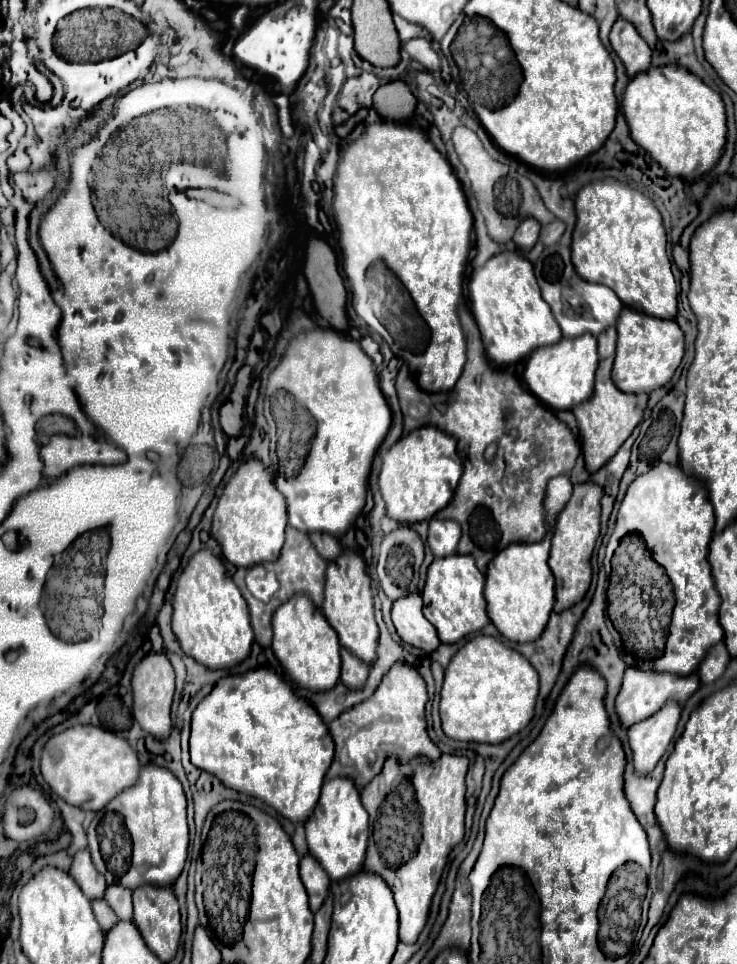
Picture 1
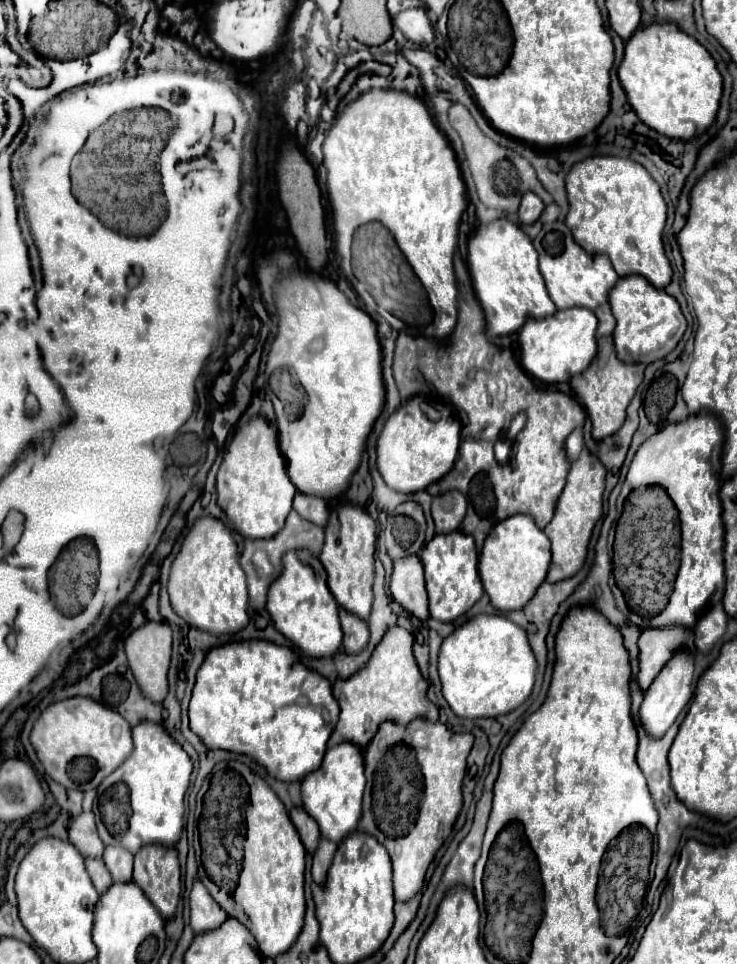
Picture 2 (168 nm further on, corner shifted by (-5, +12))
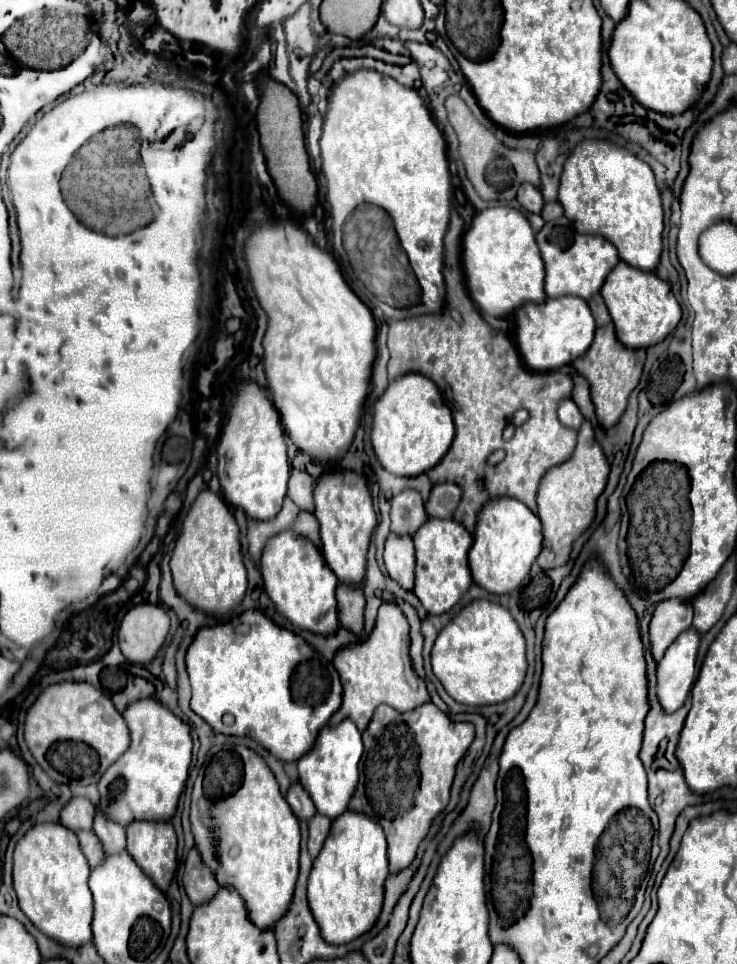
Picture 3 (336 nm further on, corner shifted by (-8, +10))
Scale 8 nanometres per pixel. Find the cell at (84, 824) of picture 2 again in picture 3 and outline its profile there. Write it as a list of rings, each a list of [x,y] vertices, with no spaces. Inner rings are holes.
[[[73,796],[59,814],[59,822],[71,830],[91,830],[93,828],[93,804],[89,798],[83,796]]]

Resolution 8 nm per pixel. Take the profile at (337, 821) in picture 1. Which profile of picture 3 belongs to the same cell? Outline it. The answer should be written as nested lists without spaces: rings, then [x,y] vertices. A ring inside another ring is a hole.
[[[343,720],[335,726],[323,726],[317,734],[317,740],[313,744],[313,750],[297,760],[299,770],[299,782],[309,792],[311,800],[315,802],[317,812],[337,818],[347,810],[347,804],[355,792],[357,780],[359,780],[359,760],[363,756],[363,744],[361,744],[361,732],[357,730],[353,720]]]

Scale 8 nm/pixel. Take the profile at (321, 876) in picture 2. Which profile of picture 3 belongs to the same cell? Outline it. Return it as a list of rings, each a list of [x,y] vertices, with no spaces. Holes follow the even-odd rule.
[[[315,814],[309,820],[309,842],[307,842],[307,846],[309,846],[309,854],[313,854],[313,858],[317,858],[319,848],[323,846],[323,840],[327,836],[329,826],[331,826],[331,822],[323,814]]]

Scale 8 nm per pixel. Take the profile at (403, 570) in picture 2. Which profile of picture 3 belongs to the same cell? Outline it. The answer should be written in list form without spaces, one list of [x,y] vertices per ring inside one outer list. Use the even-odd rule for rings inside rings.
[[[387,534],[383,560],[389,576],[399,582],[405,590],[413,590],[413,574],[415,574],[415,548],[409,534]]]

